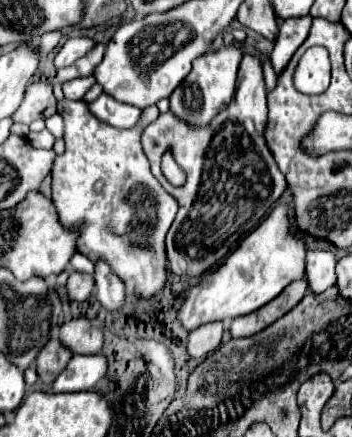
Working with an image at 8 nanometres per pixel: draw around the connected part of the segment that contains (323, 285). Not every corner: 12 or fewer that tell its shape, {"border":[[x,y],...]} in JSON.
{"border":[[309,250],[307,292],[321,294],[335,284],[331,250]]}

